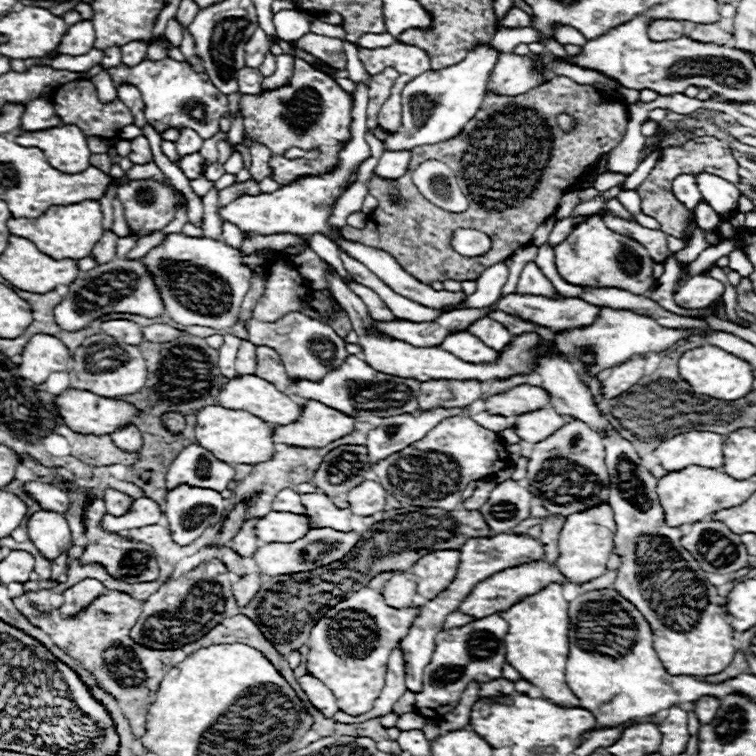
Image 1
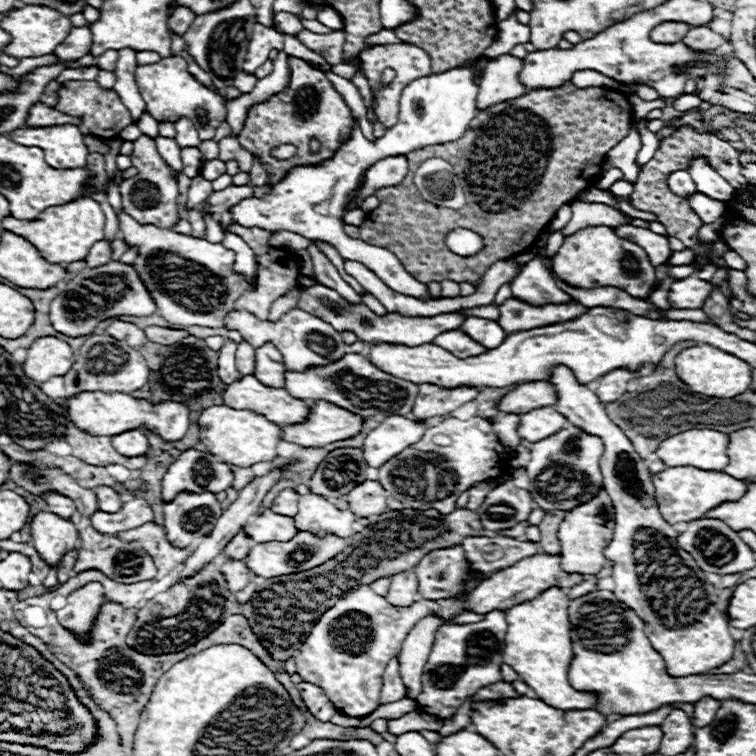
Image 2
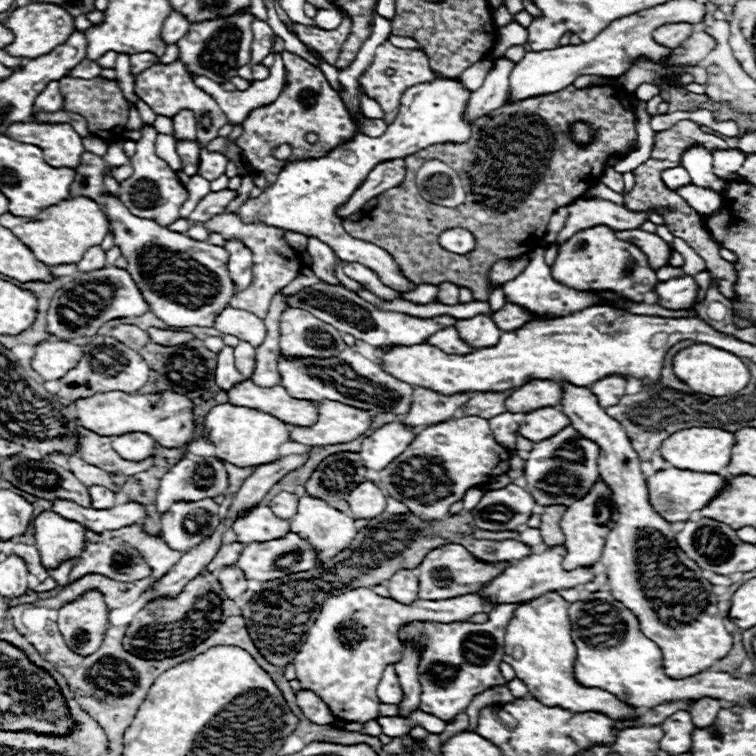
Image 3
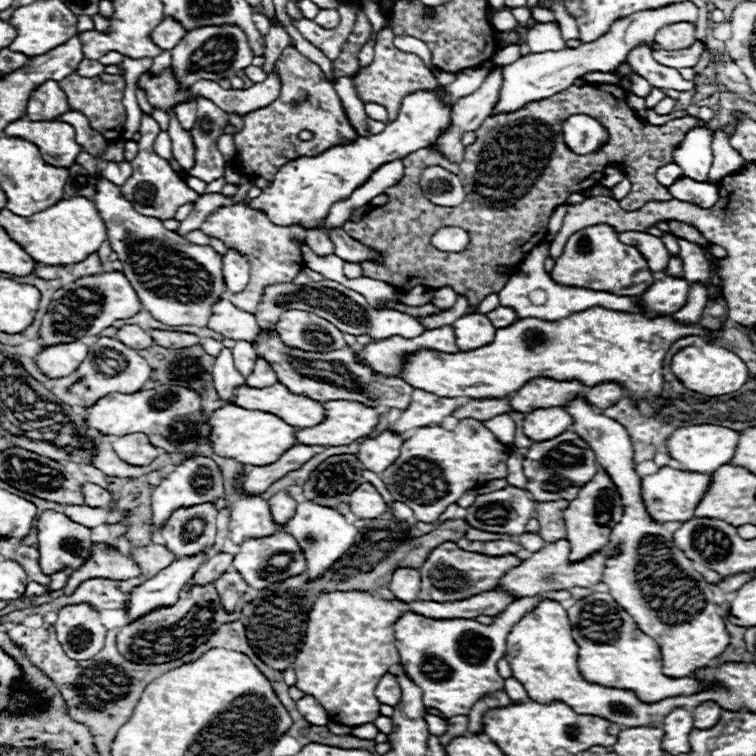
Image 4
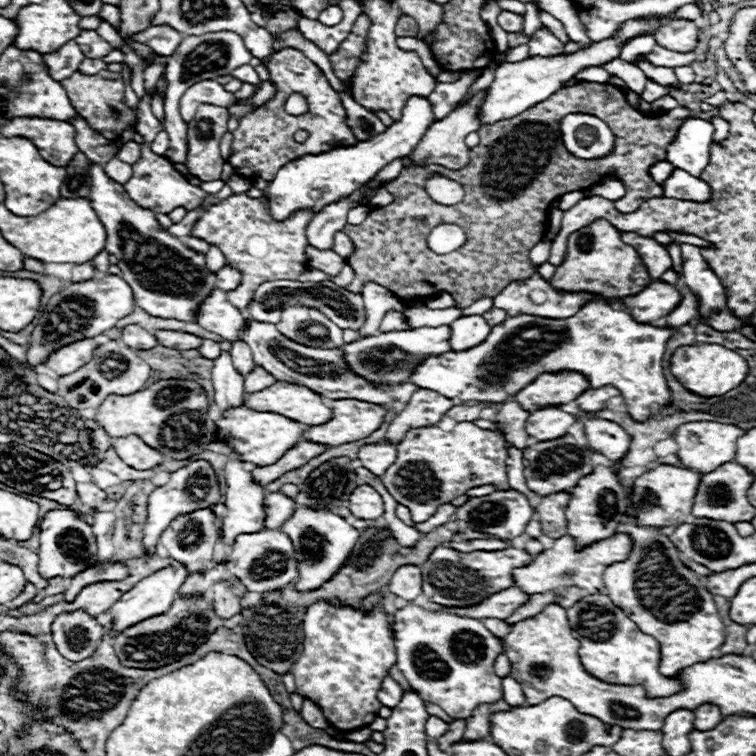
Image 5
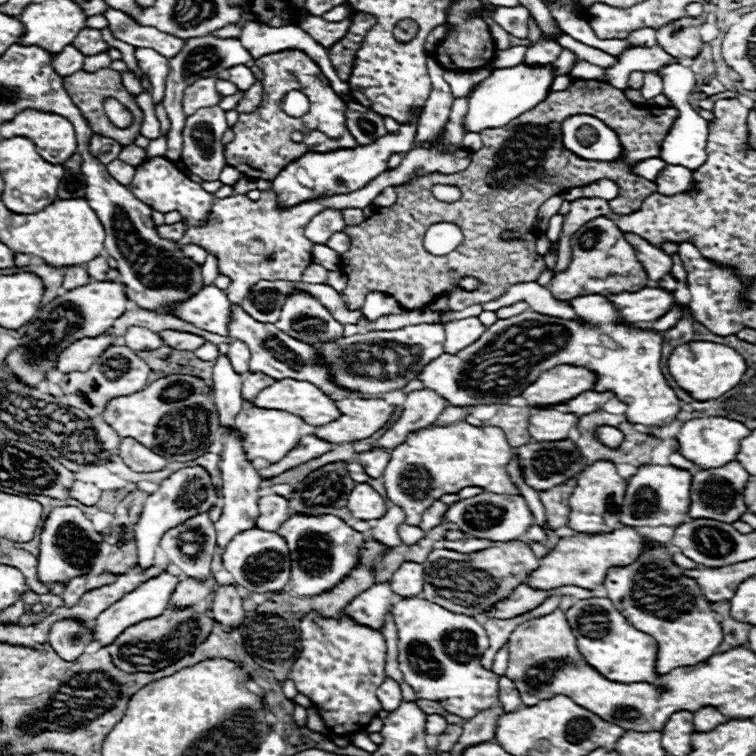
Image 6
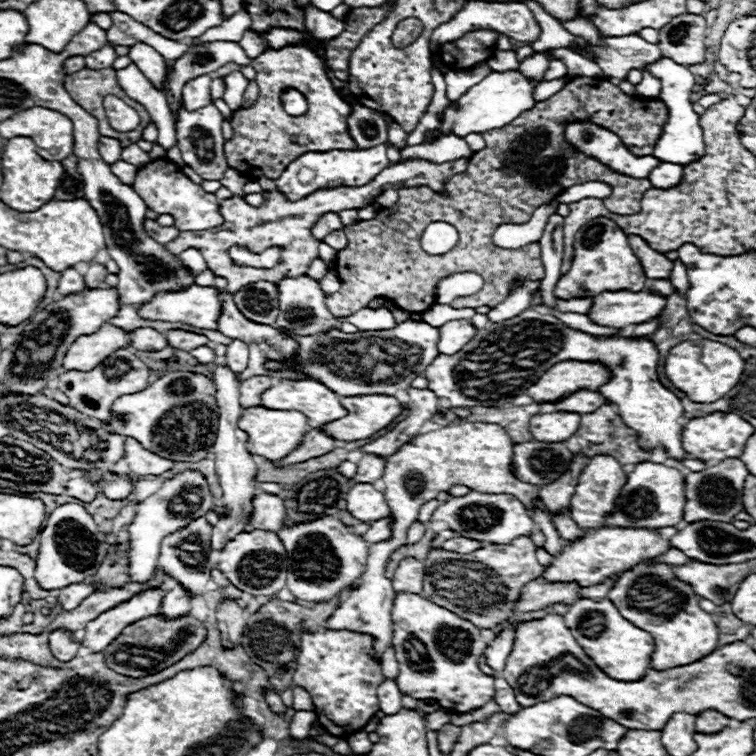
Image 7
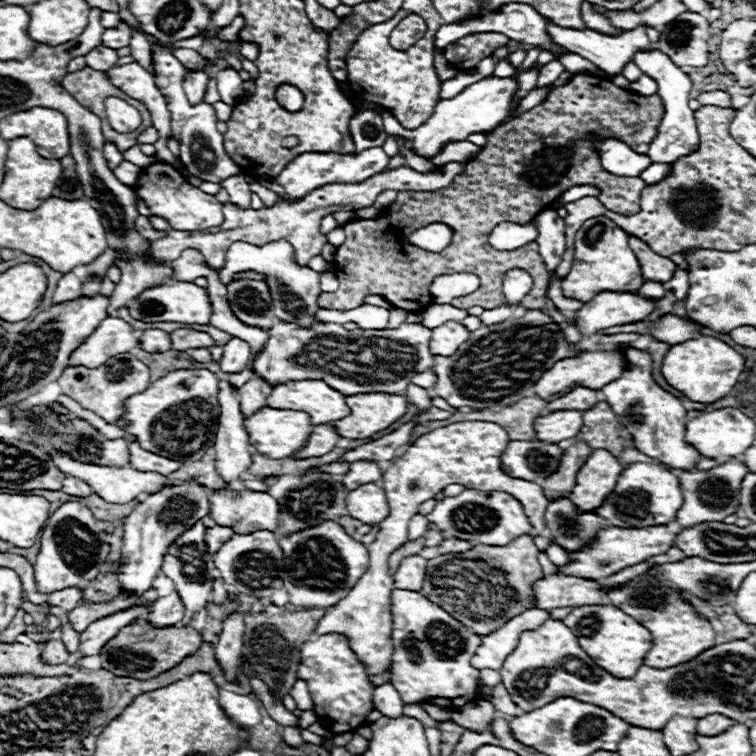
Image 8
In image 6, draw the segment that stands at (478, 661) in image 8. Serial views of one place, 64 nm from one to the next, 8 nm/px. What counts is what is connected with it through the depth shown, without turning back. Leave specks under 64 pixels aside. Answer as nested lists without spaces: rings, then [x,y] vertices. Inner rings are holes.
[[[502,648],[496,652],[496,658],[492,662],[492,672],[496,672],[498,676],[504,676],[506,668],[508,668],[508,650]]]

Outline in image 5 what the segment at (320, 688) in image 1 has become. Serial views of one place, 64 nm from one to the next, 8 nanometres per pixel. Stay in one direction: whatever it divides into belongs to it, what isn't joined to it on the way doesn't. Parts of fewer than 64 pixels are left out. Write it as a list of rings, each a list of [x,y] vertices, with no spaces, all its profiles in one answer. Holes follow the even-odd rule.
[[[306,698],[306,700],[302,702],[300,714],[302,714],[302,718],[304,718],[308,724],[312,724],[312,728],[328,728],[328,720],[324,718],[324,714],[322,714],[322,710],[320,710],[320,706],[318,706],[316,702],[312,702],[312,700]]]

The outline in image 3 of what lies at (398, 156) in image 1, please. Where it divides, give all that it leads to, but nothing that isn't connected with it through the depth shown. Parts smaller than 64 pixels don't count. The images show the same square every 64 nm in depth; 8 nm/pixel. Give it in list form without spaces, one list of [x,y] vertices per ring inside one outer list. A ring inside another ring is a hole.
[[[394,158],[394,160],[386,160],[378,166],[374,166],[370,170],[370,174],[366,176],[364,184],[352,194],[352,198],[348,200],[348,204],[340,206],[338,214],[342,218],[348,218],[352,212],[358,212],[364,208],[364,204],[370,200],[370,198],[376,198],[380,192],[392,188],[392,186],[398,186],[402,180],[404,180],[404,174],[406,174],[406,164],[402,158]]]

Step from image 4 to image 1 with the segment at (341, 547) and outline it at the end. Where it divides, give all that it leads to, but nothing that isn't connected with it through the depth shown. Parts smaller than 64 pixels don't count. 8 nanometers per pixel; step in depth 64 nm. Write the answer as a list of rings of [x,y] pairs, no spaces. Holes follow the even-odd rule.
[[[302,494],[306,514],[312,516],[314,528],[332,528],[338,532],[350,532],[348,512],[336,508],[326,494]]]

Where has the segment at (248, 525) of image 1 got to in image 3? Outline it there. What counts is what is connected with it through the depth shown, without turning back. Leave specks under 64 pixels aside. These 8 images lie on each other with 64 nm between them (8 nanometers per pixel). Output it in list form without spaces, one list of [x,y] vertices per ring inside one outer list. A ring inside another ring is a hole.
[[[242,542],[224,544],[224,546],[220,548],[220,552],[216,554],[216,558],[212,560],[212,564],[208,566],[208,570],[216,570],[216,568],[222,568],[222,566],[230,566],[230,564],[234,564],[234,562],[240,558],[242,550],[244,550],[244,544],[242,544]]]

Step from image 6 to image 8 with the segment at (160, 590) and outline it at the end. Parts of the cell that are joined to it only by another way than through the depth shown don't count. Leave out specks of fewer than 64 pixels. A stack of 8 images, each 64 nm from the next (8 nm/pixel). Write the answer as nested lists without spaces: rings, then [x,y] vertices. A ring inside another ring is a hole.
[[[152,604],[134,606],[134,608],[128,608],[128,610],[122,610],[122,612],[114,612],[110,616],[104,616],[104,618],[92,622],[80,634],[80,650],[84,652],[84,656],[98,654],[104,648],[104,644],[108,640],[112,640],[120,632],[120,628],[124,628],[126,624],[134,622],[140,616],[146,616],[148,612],[152,612]]]

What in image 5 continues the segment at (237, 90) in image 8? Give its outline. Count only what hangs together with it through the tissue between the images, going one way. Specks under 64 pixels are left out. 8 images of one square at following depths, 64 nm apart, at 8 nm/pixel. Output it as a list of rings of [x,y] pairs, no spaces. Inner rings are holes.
[[[246,64],[246,66],[242,66],[242,68],[236,68],[234,78],[240,78],[242,82],[250,82],[250,84],[258,84],[258,82],[260,82],[256,70],[254,70],[250,64]]]

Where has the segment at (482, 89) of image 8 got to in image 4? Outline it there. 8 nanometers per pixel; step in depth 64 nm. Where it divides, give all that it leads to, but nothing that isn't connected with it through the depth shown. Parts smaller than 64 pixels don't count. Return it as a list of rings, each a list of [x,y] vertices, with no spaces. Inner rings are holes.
[[[650,10],[648,12],[636,12],[632,16],[616,20],[610,30],[600,36],[594,42],[580,44],[578,48],[562,48],[558,52],[540,52],[540,54],[526,54],[520,60],[504,66],[504,84],[502,94],[498,100],[496,112],[514,112],[516,108],[522,108],[524,104],[532,100],[542,100],[548,96],[554,96],[568,86],[574,84],[576,78],[588,74],[588,72],[614,72],[620,64],[626,62],[626,56],[630,50],[634,50],[640,44],[648,44],[652,48],[658,48],[654,42],[654,32],[650,32]]]

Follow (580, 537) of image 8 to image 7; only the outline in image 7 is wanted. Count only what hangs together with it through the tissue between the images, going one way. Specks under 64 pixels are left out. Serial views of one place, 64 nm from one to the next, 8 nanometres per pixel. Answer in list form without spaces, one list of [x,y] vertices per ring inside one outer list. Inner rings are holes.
[[[560,514],[560,516],[556,516],[552,522],[554,522],[554,526],[558,528],[562,540],[576,540],[578,536],[584,534],[584,530],[580,530],[580,528],[574,524],[574,520],[570,518],[570,514]]]

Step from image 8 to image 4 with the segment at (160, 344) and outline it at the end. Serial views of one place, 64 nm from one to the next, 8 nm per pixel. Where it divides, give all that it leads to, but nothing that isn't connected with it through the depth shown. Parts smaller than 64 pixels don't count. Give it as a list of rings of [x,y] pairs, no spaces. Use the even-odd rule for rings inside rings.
[[[128,324],[128,326],[118,328],[116,338],[122,344],[126,344],[128,348],[134,348],[134,350],[142,350],[142,348],[148,348],[148,346],[154,344],[154,340],[148,336],[148,332],[142,330],[140,326],[134,326],[134,324]]]

